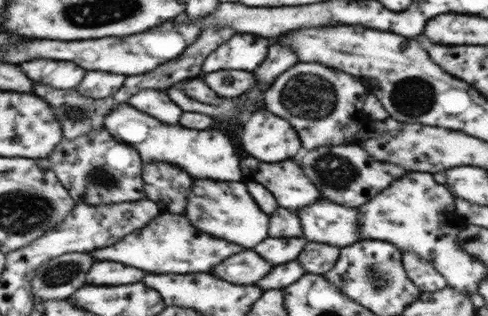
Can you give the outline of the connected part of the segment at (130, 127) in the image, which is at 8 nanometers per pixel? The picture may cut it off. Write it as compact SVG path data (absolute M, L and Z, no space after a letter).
M119 103L106 113L104 127L117 140L133 147L143 163L165 162L183 168L192 178L213 181L241 182L239 155L231 139L213 129L197 130L181 124L166 124L157 121L148 113L135 111L127 103Z

